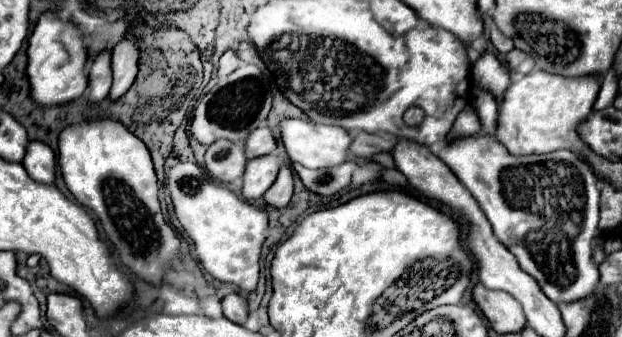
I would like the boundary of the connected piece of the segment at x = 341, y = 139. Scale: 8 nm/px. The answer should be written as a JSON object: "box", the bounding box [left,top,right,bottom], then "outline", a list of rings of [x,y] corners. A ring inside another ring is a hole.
{"box":[281,118,353,170],"outline":[[[289,118],[281,122],[281,138],[291,162],[299,162],[305,168],[313,168],[313,170],[333,168],[333,166],[339,166],[341,162],[347,162],[349,146],[353,142],[351,134],[339,126],[325,126],[325,124],[305,122],[297,118]]]}

